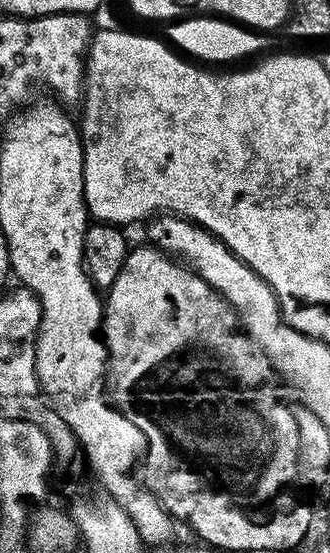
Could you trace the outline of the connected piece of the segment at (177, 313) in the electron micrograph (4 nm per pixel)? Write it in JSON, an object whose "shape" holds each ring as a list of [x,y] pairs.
{"shape":[[[132,248],[124,259],[116,281],[106,294],[108,297],[105,297],[104,337],[110,349],[112,378],[126,379],[125,383],[132,385],[137,380],[137,375],[143,375],[159,359],[177,349],[187,339],[187,333],[193,331],[191,297],[207,297],[208,289],[208,285],[196,273],[191,272],[168,254],[160,252],[158,248]]]}

